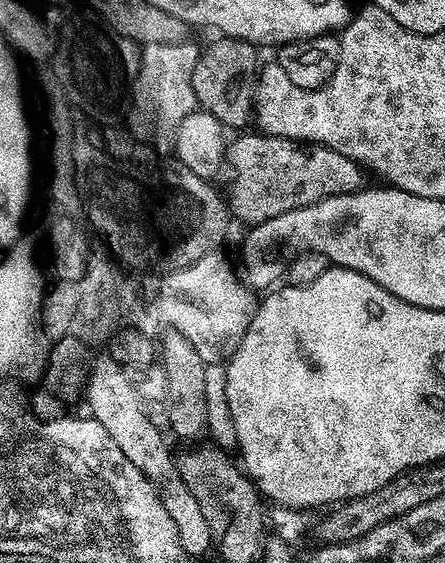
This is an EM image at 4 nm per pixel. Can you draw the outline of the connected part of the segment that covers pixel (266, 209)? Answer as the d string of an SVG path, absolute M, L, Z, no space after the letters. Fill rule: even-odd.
M250 132L235 136L238 138L235 141L233 138L228 145L228 165L234 168L228 205L233 216L246 221L247 226L276 219L276 215L284 215L284 211L307 208L337 193L357 193L363 188L362 166L348 159L348 155L340 155L340 151L327 145Z

